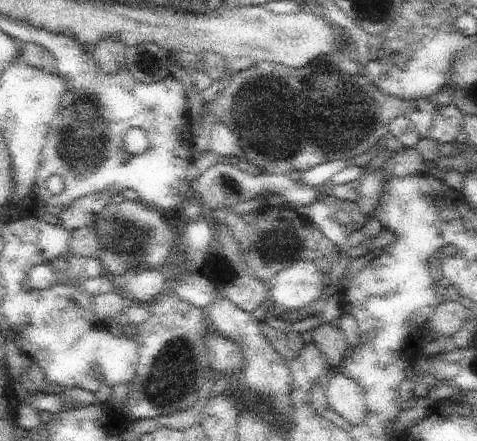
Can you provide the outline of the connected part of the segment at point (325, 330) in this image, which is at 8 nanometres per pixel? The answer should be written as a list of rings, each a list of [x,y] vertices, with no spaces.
[[[331,323],[316,325],[312,330],[313,341],[327,356],[330,368],[337,367],[341,360],[349,353],[351,346],[340,327]]]

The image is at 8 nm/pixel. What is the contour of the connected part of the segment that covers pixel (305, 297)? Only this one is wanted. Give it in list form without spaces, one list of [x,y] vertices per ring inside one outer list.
[[[299,258],[277,274],[270,287],[270,301],[291,314],[304,312],[320,298],[327,281],[315,262]]]

